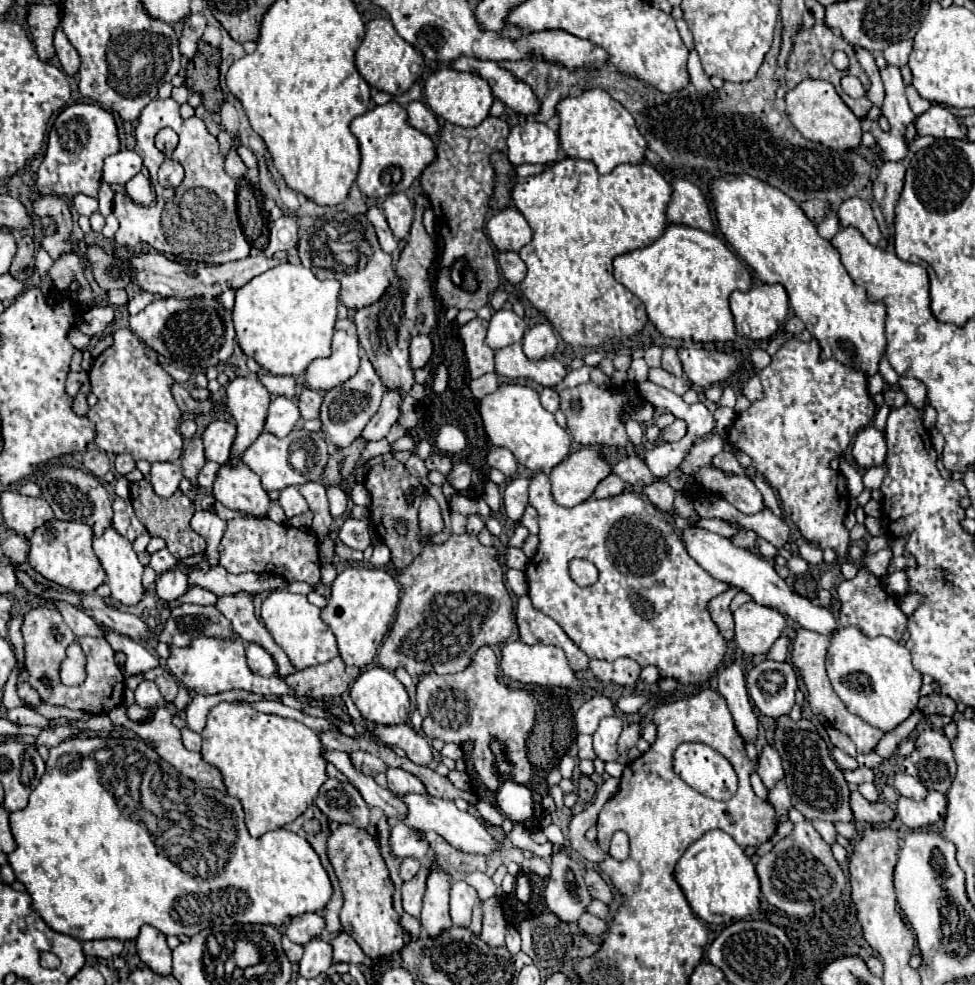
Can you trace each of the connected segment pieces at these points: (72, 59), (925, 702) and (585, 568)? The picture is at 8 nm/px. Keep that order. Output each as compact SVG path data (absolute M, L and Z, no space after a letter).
M57 28L57 32L55 32L55 50L57 50L57 56L61 60L63 70L69 76L77 74L77 70L79 70L79 54L73 48L73 44L67 40L67 36L65 36L65 32L61 28Z
M931 692L927 696L921 696L919 710L925 716L949 716L951 718L957 712L957 704L941 692Z
M579 558L569 562L569 574L579 586L591 586L597 580L597 568L591 562Z

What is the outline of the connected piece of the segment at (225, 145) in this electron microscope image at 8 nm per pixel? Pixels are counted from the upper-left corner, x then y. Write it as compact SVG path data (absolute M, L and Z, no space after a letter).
M221 130L221 132L219 132L219 136L217 136L217 140L219 140L219 154L225 158L225 156L227 156L227 152L231 150L231 146L233 146L233 136L231 136L229 132Z

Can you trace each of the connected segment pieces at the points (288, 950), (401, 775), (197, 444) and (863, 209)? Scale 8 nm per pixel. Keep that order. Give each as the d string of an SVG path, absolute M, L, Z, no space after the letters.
M283 934L283 938L281 938L281 942L283 942L283 950L285 950L285 954L287 954L287 958L291 960L291 964L297 964L299 960L301 960L301 954L303 954L303 946L299 946L299 944L293 944L285 934Z
M389 768L387 770L387 782L389 782L389 790L393 794L407 794L407 792L425 794L427 792L423 782L417 776L413 776L401 768Z
M199 436L191 438L183 450L183 456L181 456L181 462L183 462L183 474L185 478L195 486L195 478L201 470L201 466L207 462L205 460L205 454L203 454L203 442Z
M861 198L845 200L837 210L837 218L843 228L847 226L857 228L865 236L865 240L873 246L877 246L883 240L883 234L873 216L873 208L869 206L867 200L861 200Z

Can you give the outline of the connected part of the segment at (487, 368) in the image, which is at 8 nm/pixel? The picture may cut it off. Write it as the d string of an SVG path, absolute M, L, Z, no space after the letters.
M473 318L471 322L459 328L459 336L465 346L471 378L479 378L495 370L493 350L485 344L485 332L487 332L487 320L481 320L481 318Z

